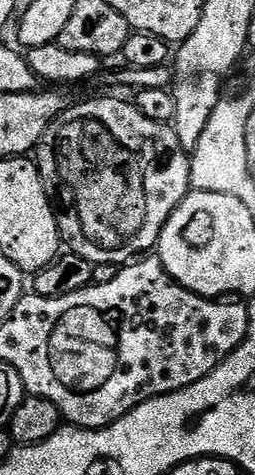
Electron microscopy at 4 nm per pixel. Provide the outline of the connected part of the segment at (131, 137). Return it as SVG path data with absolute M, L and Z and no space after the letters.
M103 97L100 101L83 101L80 105L73 106L72 109L71 106L64 108L63 112L52 121L45 131L42 141L37 146L38 153L39 173L43 176L43 183L47 186L47 192L51 194L55 206L55 218L59 220L60 238L65 242L66 248L70 252L81 255L96 267L102 267L102 265L119 267L154 250L159 244L159 236L165 223L171 218L172 211L187 198L187 194L192 188L191 158L188 150L181 147L174 128L171 125L153 123L153 119L145 119L145 115L141 115L141 111L136 109L130 100L118 101L115 97Z

